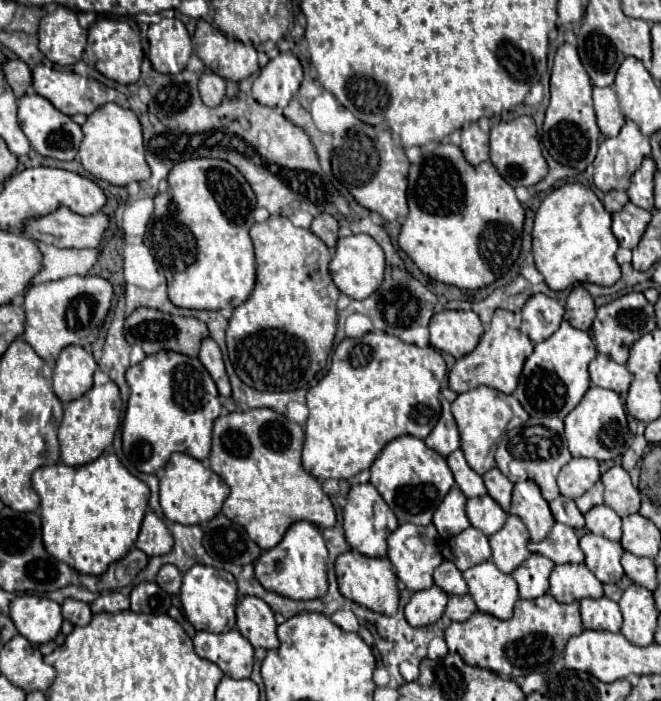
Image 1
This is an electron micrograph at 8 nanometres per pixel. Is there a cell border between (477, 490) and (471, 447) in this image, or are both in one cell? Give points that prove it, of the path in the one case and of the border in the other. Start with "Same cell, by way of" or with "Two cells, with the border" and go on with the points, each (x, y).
Two cells, with the border (460, 448), (468, 465), (471, 465), (471, 468), (482, 476)

